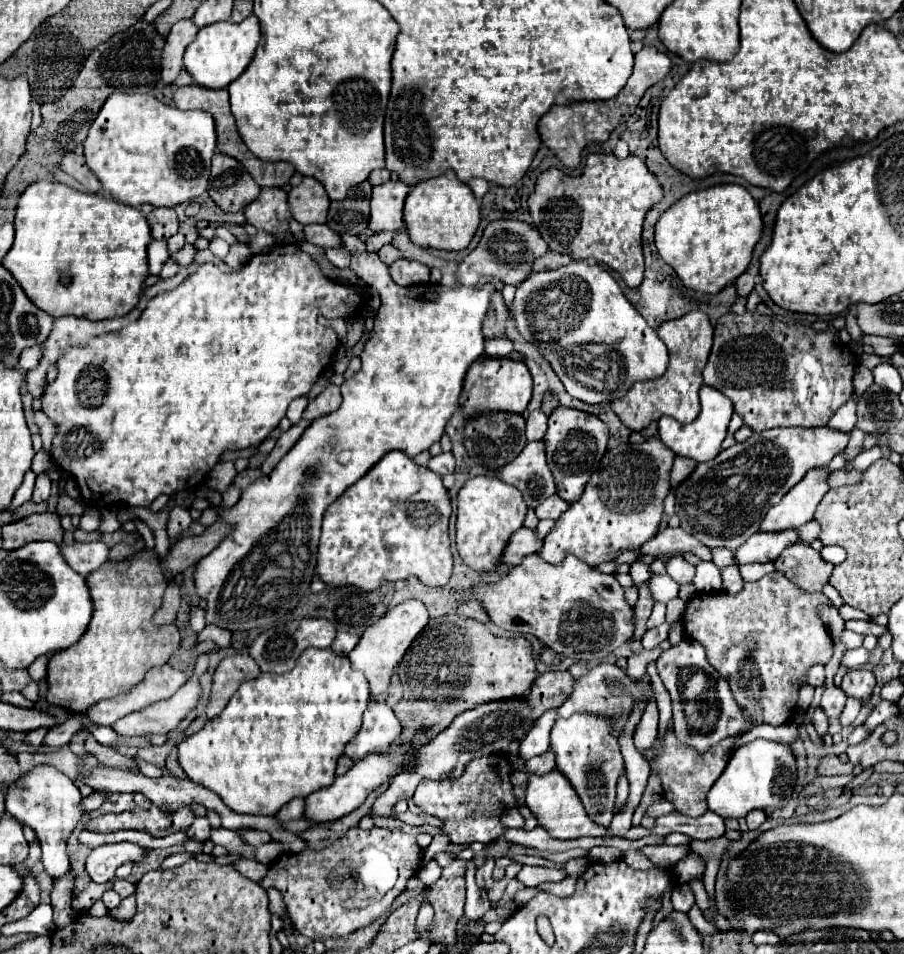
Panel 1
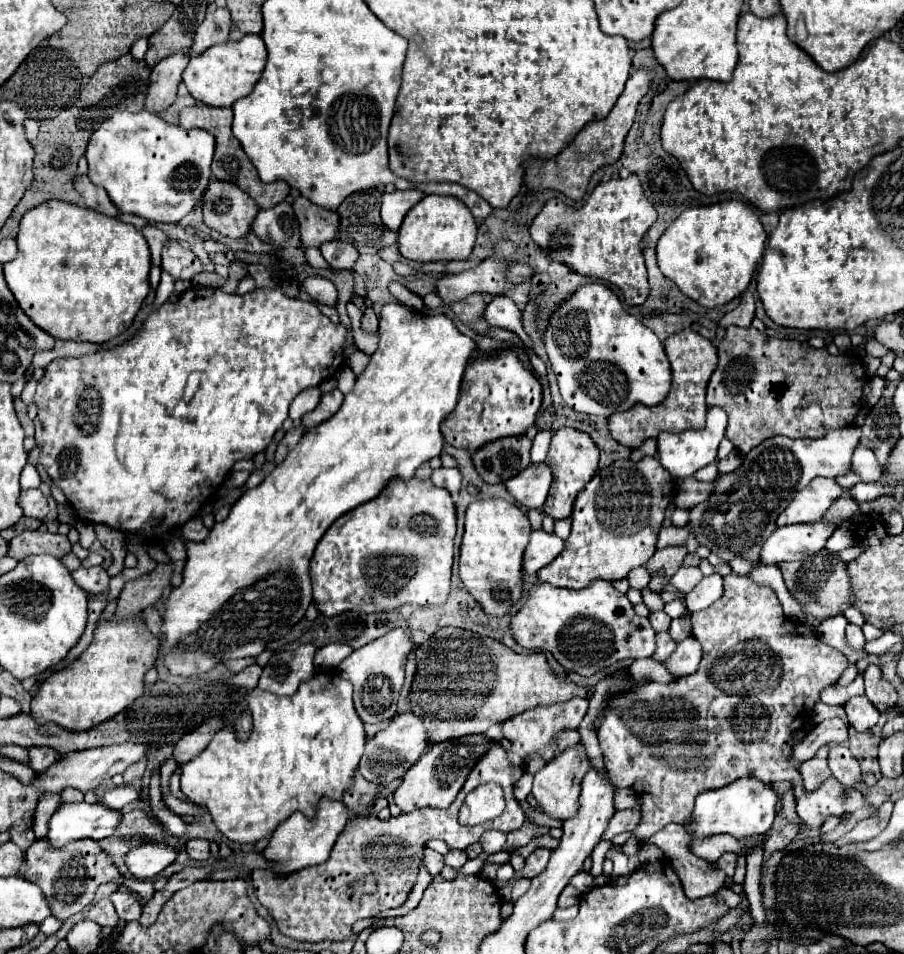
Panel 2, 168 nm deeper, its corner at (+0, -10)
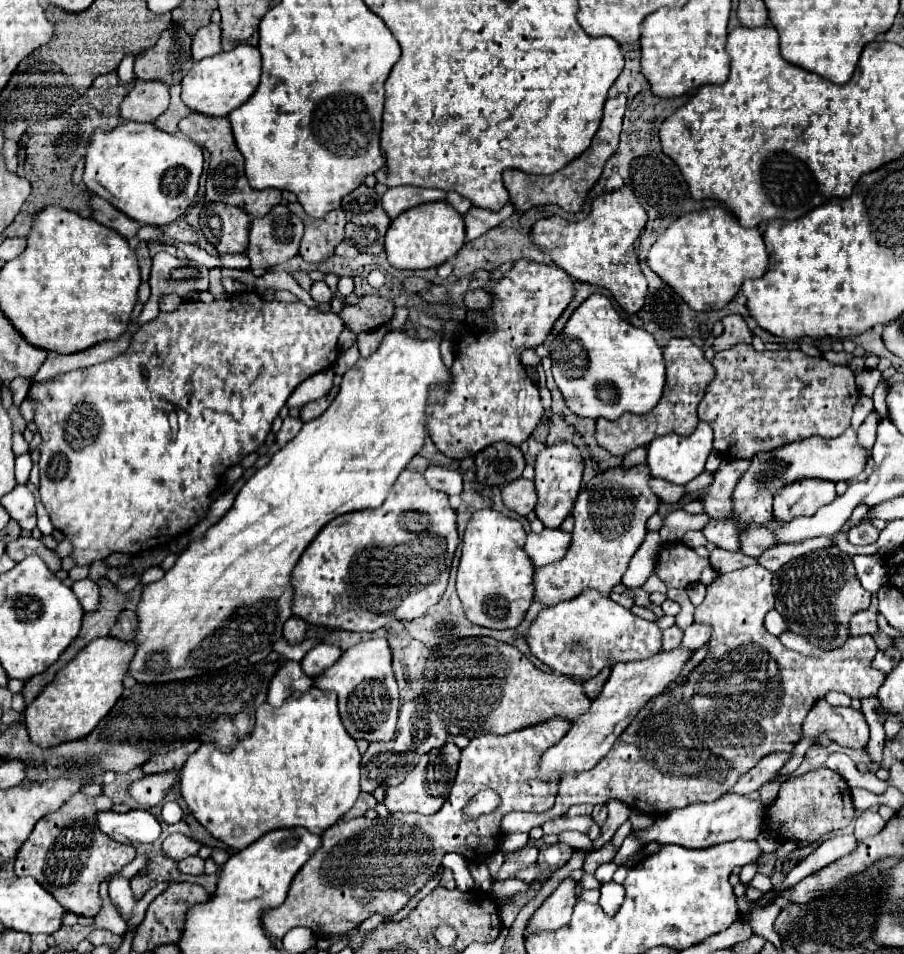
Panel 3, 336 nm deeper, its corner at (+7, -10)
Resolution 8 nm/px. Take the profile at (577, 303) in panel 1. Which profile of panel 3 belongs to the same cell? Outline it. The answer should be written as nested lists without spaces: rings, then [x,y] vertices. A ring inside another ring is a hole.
[[[589,295],[569,317],[563,331],[551,343],[551,361],[553,361],[553,379],[563,393],[567,407],[579,417],[599,419],[605,417],[615,421],[623,413],[649,413],[661,399],[665,385],[665,365],[663,355],[651,333],[645,329],[633,327],[625,321],[611,301],[605,295]]]

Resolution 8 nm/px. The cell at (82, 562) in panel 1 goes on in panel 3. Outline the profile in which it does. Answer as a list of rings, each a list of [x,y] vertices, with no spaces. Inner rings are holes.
[[[79,579],[79,581],[73,581],[71,585],[73,593],[77,595],[79,603],[83,605],[85,611],[93,611],[99,603],[99,587],[95,581],[91,579]]]

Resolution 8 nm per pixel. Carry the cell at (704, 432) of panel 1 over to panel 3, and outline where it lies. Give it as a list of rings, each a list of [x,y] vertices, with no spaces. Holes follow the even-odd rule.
[[[701,421],[689,437],[671,433],[671,435],[651,441],[647,449],[649,449],[647,465],[649,465],[653,477],[661,477],[661,479],[667,479],[677,485],[685,485],[705,469],[705,461],[713,449],[713,429],[705,421]]]

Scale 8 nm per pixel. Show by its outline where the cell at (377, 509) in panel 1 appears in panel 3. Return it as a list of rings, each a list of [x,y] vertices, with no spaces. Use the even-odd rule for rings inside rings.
[[[405,469],[381,507],[345,513],[329,521],[303,551],[293,575],[293,615],[315,625],[347,631],[375,631],[393,619],[421,617],[445,593],[451,561],[459,543],[455,519],[447,495],[433,491],[421,473]]]

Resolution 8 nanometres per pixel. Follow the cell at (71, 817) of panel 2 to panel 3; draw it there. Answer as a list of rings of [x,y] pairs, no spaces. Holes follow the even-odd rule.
[[[135,809],[129,813],[115,811],[97,811],[95,825],[101,833],[113,835],[119,833],[127,837],[131,843],[153,843],[161,835],[159,821],[143,809]]]

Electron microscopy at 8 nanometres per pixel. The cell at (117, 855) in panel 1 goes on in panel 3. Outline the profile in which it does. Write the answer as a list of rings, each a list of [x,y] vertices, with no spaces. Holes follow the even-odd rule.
[[[173,833],[173,835],[169,835],[169,837],[163,841],[161,851],[163,851],[165,857],[175,859],[175,861],[181,861],[181,859],[185,859],[187,855],[199,853],[199,847],[201,847],[201,845],[195,843],[193,839],[185,837],[185,835],[181,835],[181,833]]]

